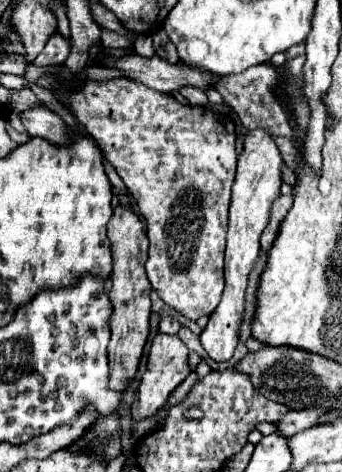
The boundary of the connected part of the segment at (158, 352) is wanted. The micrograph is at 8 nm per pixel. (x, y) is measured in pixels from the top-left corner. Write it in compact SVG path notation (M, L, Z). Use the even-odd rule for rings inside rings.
M156 334L156 338L152 340L150 354L148 354L148 368L142 374L142 380L140 380L140 386L136 392L136 400L132 404L134 420L156 414L166 404L166 398L174 392L174 388L178 384L182 384L182 380L190 374L188 352L190 352L188 346L178 338L178 334Z

